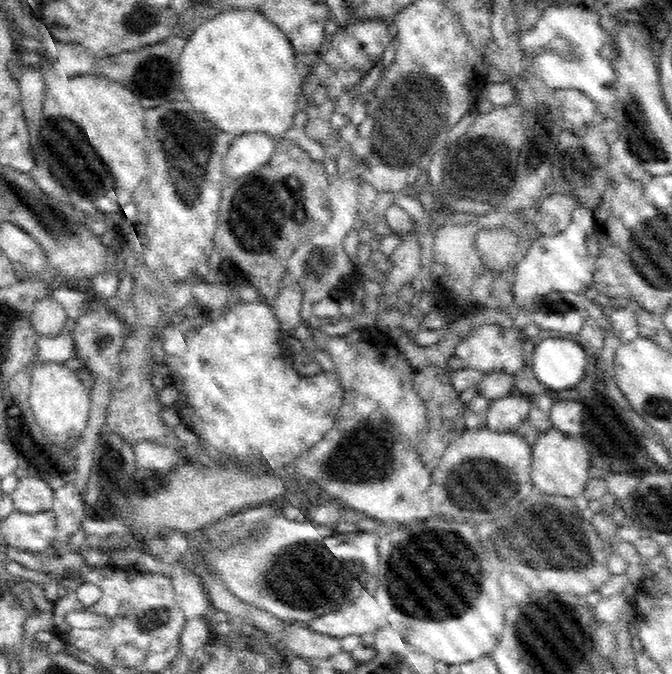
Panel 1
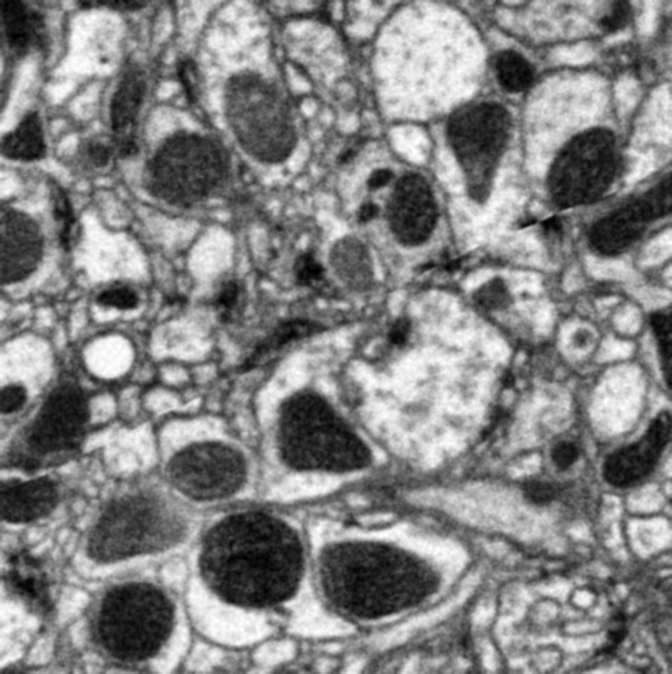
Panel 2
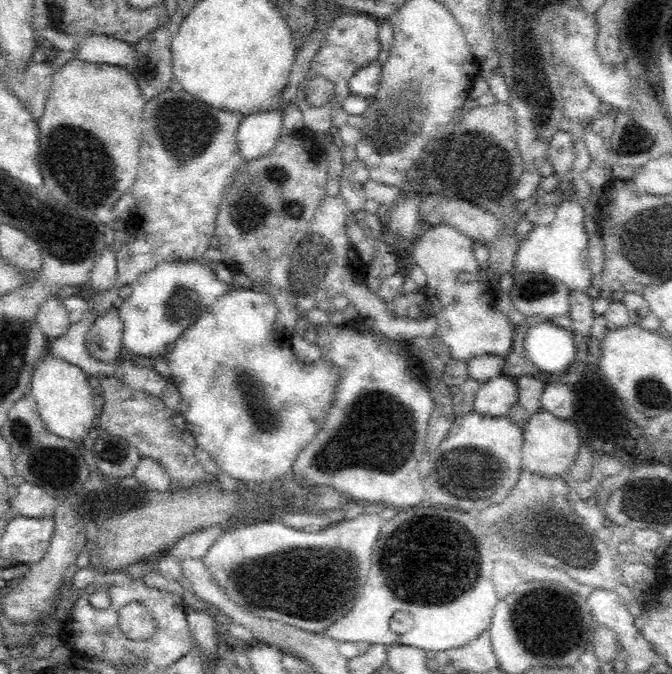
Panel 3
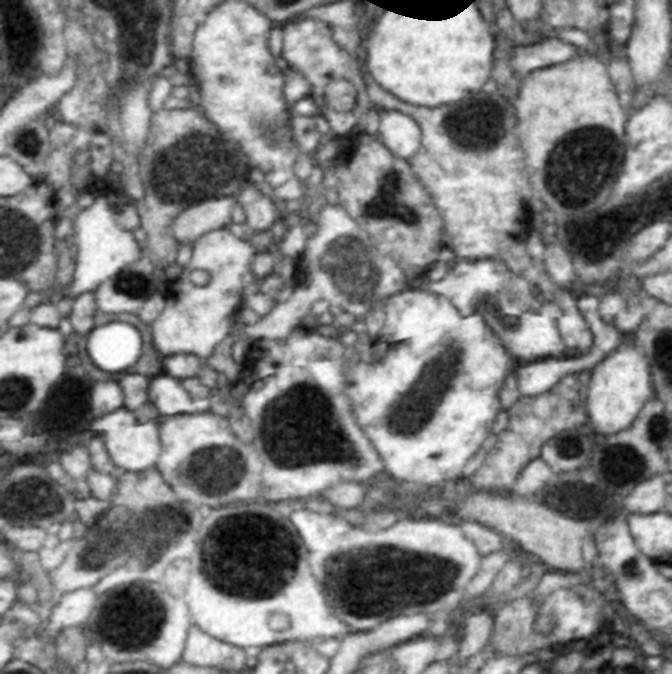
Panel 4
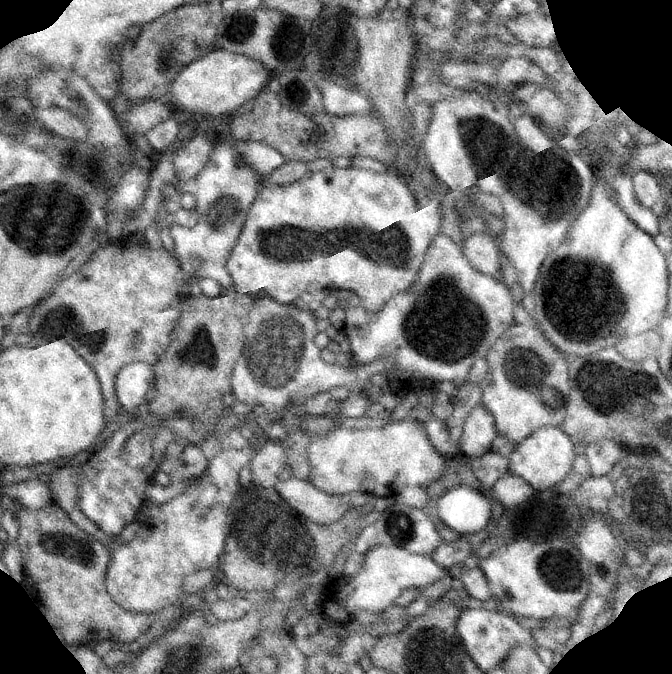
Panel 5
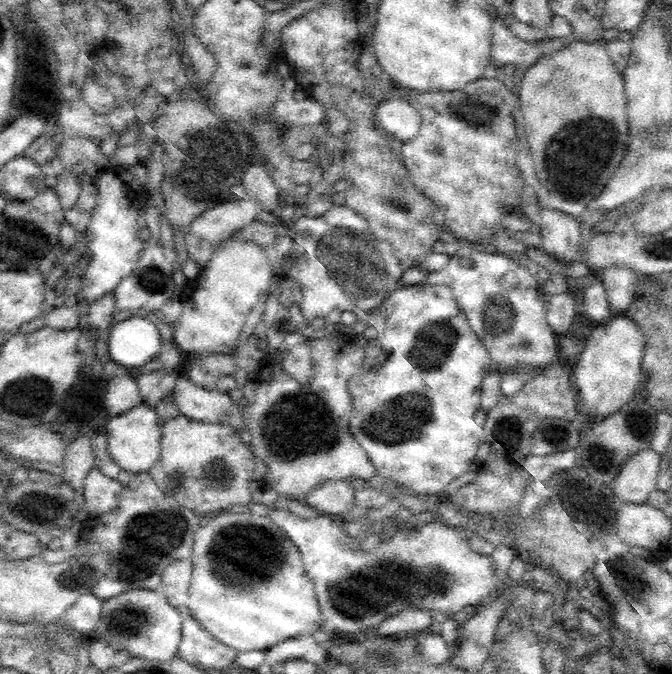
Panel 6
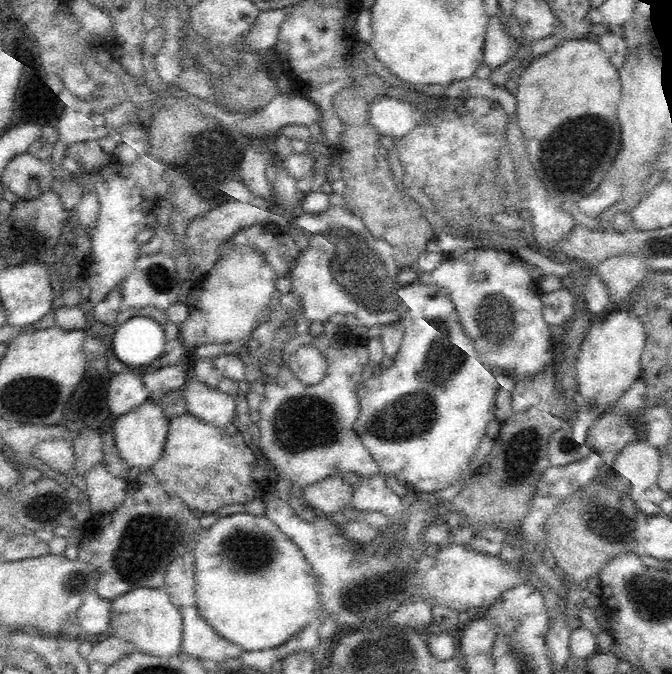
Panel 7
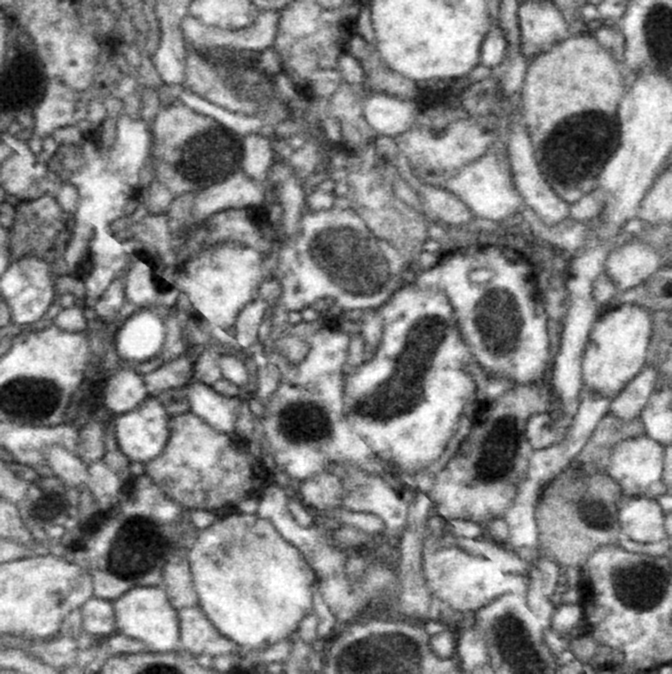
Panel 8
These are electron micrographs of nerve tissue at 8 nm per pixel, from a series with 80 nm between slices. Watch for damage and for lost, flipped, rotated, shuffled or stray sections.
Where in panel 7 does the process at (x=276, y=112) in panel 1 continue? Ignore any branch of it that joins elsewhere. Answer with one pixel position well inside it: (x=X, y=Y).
(x=429, y=25)

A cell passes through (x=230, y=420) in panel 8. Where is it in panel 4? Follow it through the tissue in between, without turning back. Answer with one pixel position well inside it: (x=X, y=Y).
(x=168, y=396)

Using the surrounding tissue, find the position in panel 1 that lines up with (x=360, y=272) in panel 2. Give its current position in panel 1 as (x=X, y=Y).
(x=307, y=277)

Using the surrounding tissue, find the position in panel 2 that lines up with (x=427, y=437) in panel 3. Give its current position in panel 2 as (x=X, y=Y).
(x=253, y=433)

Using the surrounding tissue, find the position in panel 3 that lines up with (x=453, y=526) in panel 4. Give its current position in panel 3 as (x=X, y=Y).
(x=227, y=528)

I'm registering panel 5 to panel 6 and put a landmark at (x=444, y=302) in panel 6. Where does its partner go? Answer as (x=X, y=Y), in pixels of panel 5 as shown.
(x=240, y=260)

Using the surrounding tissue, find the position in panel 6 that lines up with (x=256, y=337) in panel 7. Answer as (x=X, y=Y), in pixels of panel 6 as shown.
(x=252, y=336)

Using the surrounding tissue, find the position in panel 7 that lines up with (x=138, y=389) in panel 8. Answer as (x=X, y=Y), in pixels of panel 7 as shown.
(x=139, y=387)

